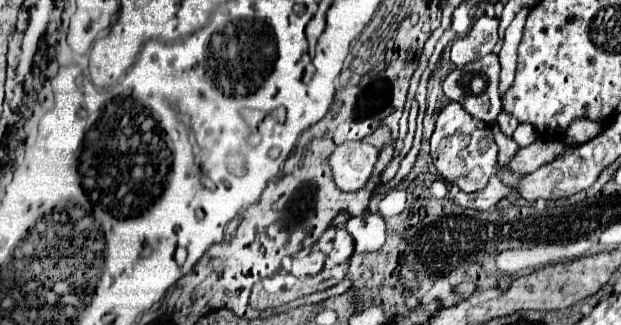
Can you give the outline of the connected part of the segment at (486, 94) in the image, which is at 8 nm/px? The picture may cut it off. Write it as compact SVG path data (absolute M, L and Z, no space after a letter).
M493 52L475 60L475 62L469 62L465 64L463 68L455 68L447 74L447 78L443 80L443 92L449 100L455 100L459 104L463 104L463 108L473 114L475 118L491 124L499 110L501 110L501 98L499 98L499 92L497 92L497 84L499 84L499 56L493 54Z

